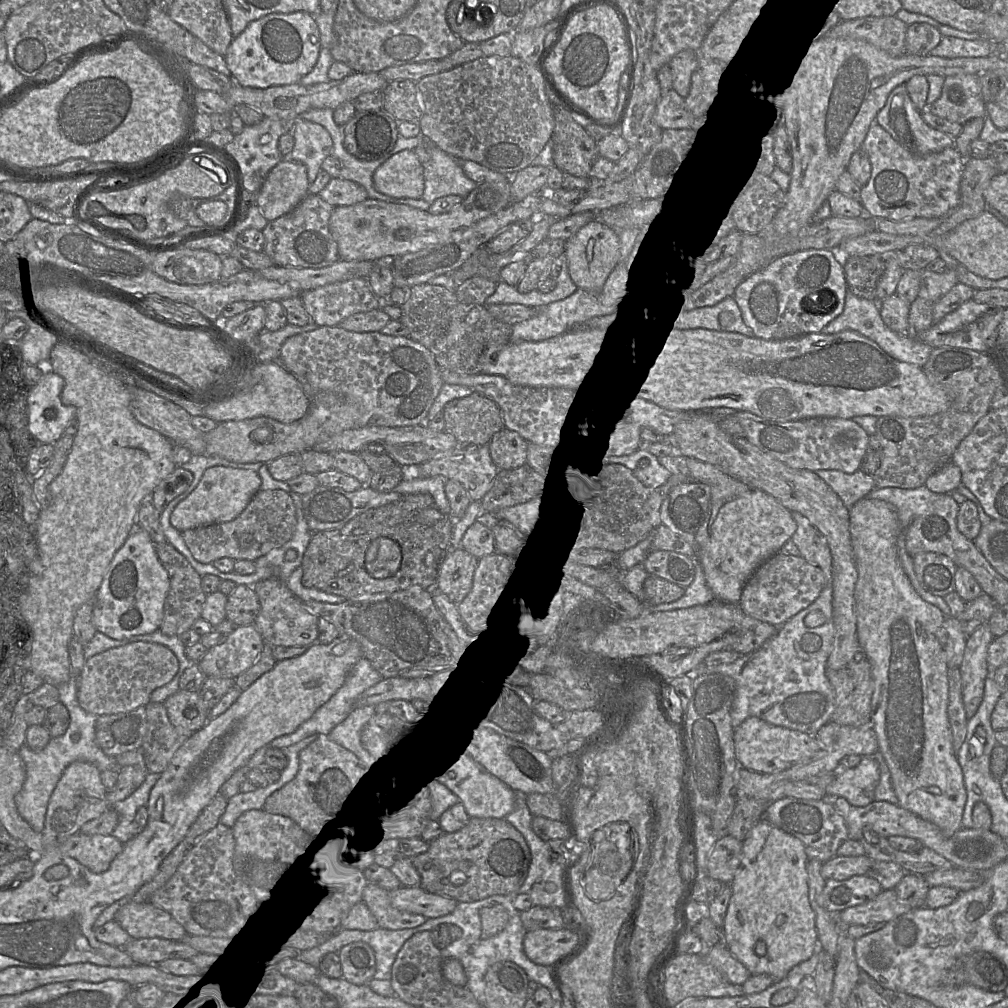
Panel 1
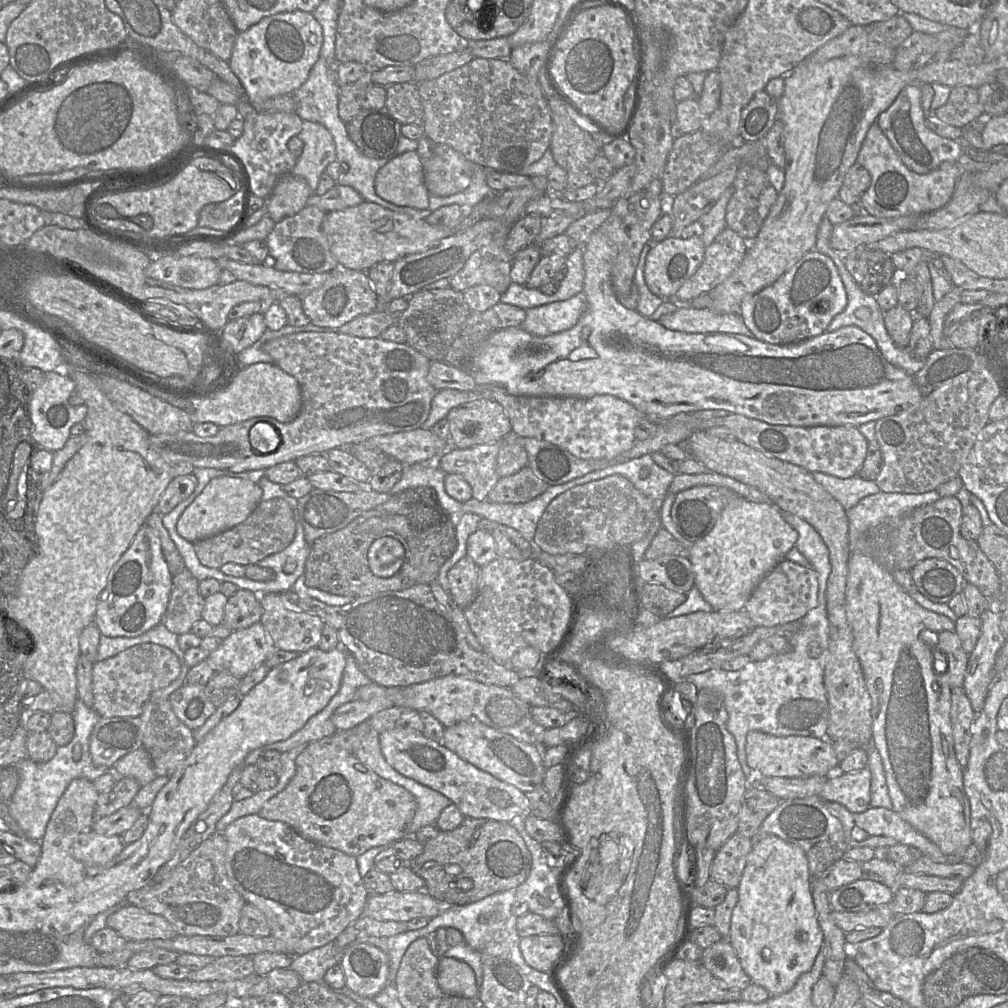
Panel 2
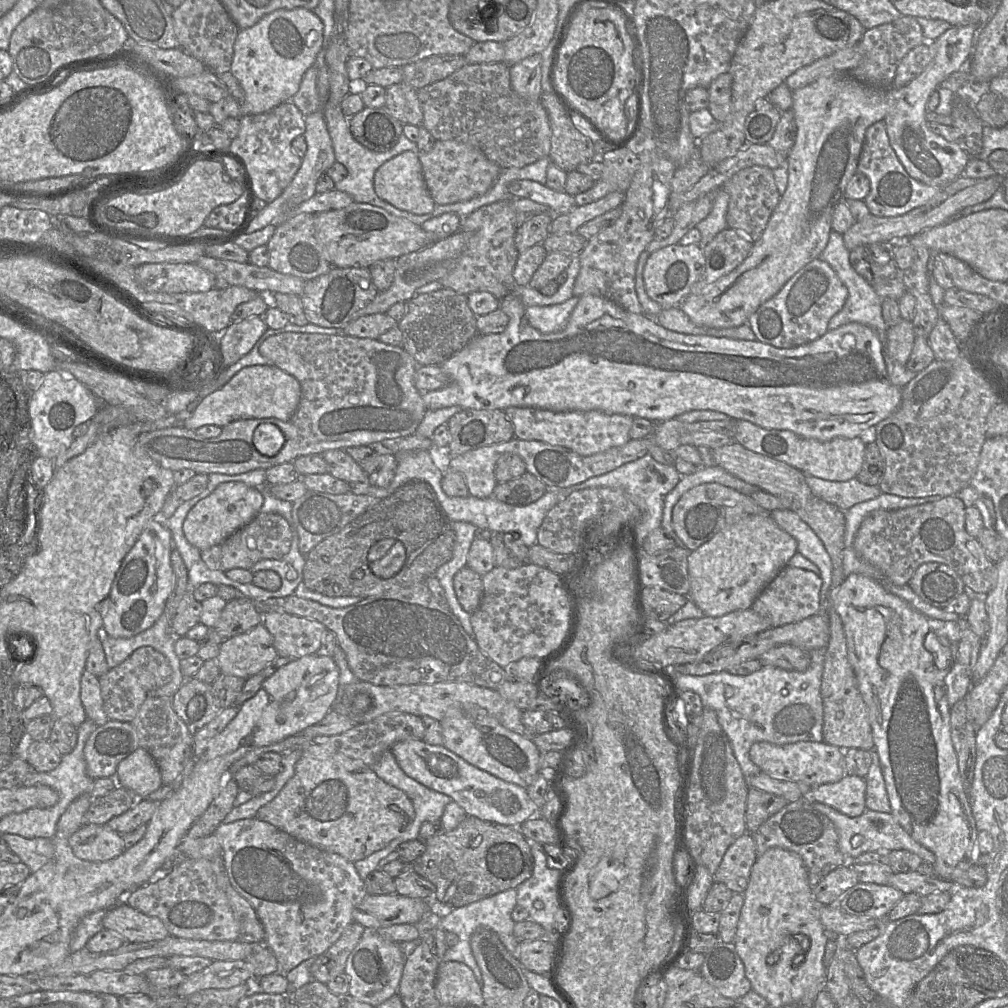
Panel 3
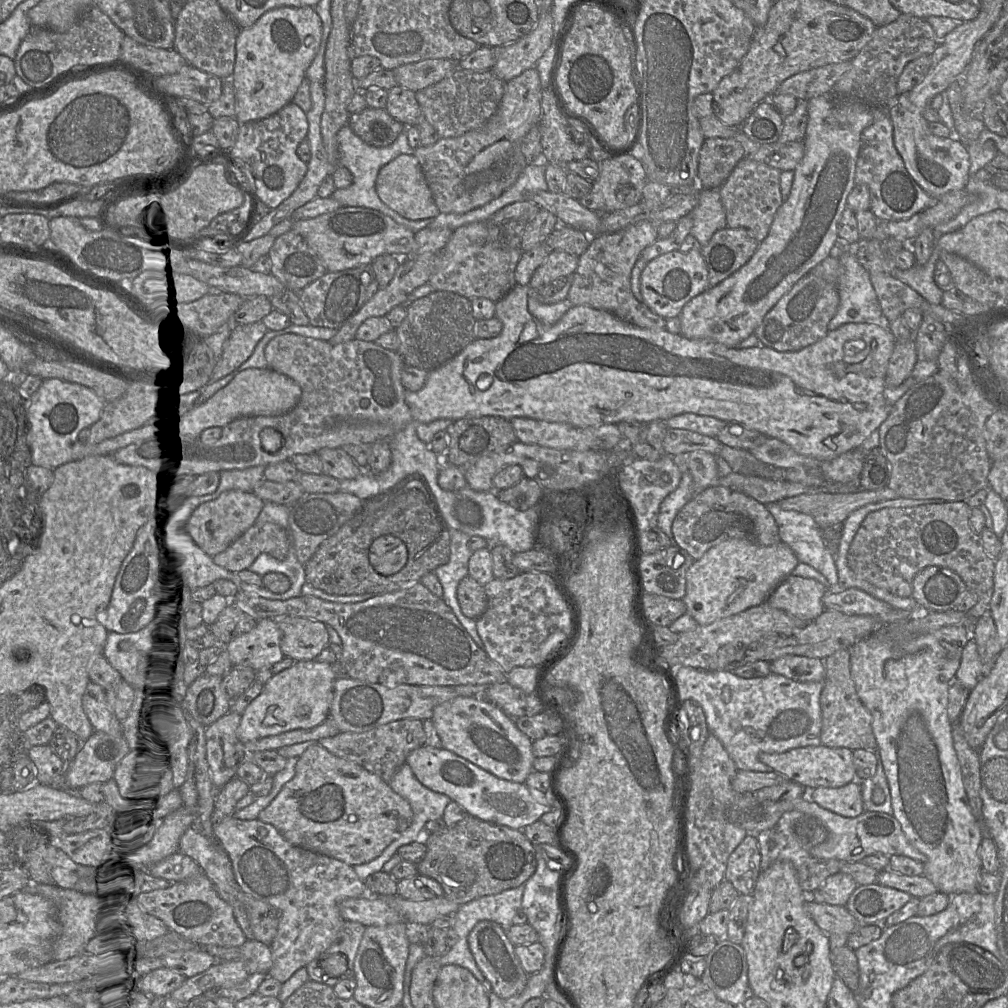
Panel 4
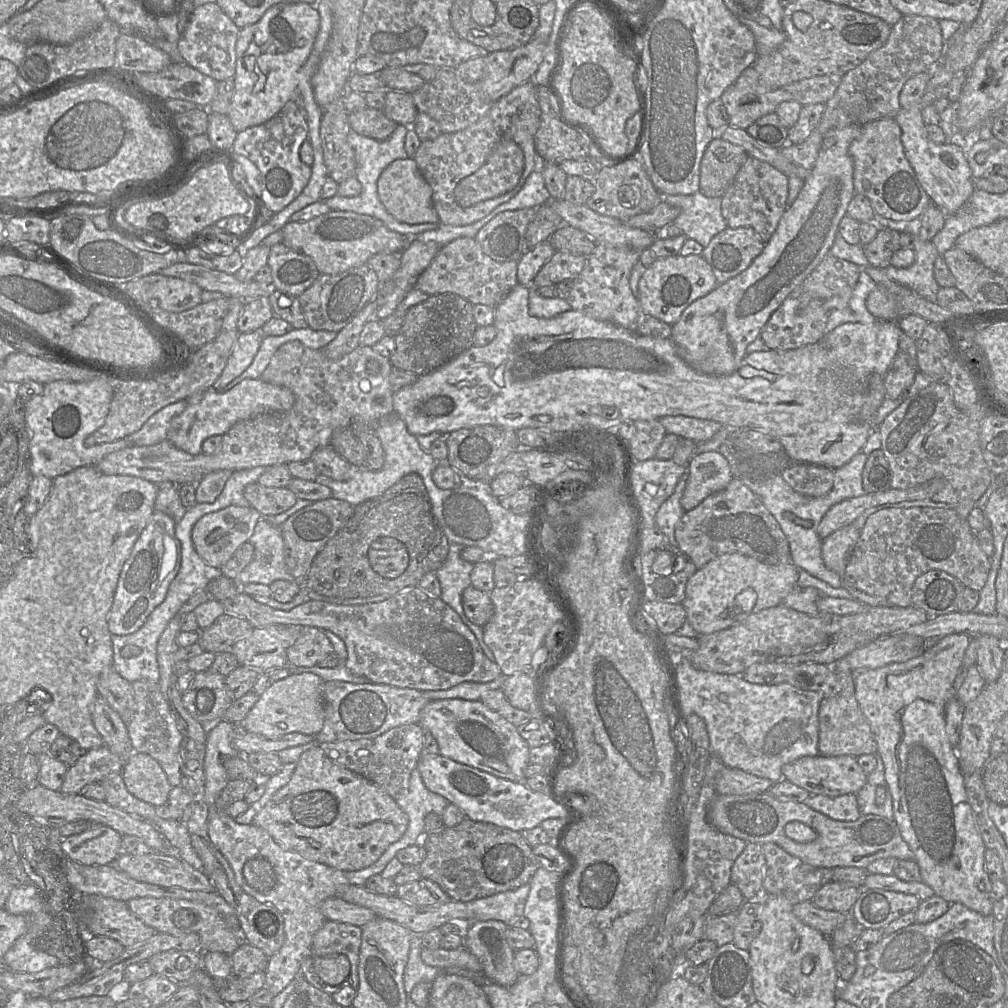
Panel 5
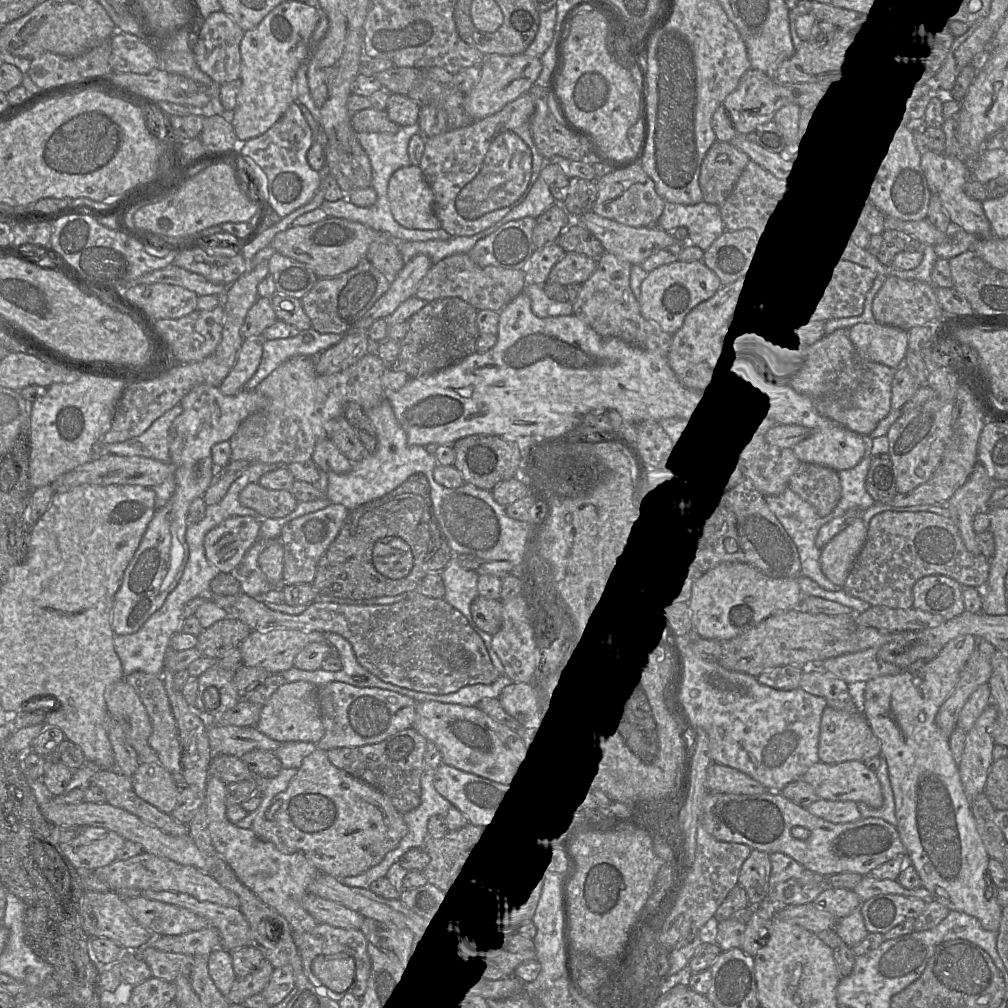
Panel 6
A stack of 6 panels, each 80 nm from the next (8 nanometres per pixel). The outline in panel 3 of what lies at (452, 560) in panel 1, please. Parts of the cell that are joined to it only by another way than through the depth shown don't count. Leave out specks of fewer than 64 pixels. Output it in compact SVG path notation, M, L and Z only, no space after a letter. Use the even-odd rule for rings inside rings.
M465 565L455 574L453 585L462 608L469 614L475 612L483 596L482 576Z

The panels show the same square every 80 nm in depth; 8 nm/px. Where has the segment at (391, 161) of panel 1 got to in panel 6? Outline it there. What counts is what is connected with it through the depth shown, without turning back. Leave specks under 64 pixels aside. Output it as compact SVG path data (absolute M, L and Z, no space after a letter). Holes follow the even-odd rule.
M416 165L396 170L388 183L387 197L394 219L403 227L436 230L441 223L434 213L434 194Z

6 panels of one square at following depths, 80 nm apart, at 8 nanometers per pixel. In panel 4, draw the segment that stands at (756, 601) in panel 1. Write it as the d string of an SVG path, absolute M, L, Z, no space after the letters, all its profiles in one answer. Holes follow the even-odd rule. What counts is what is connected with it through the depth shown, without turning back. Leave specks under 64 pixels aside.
M791 574L776 586L766 602L801 620L812 621L825 610L822 597L826 592L817 580Z

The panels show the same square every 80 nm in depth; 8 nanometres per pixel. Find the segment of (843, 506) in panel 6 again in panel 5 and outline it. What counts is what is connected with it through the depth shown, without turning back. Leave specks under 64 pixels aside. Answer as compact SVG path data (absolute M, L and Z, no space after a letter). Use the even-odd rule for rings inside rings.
M859 452L844 466L834 470L834 504L848 498L859 497L866 492L862 486L862 472L869 455Z

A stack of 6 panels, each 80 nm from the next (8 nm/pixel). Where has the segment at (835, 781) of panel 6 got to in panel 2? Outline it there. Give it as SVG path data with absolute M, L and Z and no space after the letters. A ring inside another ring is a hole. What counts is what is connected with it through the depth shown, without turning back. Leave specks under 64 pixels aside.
M750 731L745 746L748 765L765 777L805 778L826 776L839 765L829 739L806 736L774 736L760 731Z

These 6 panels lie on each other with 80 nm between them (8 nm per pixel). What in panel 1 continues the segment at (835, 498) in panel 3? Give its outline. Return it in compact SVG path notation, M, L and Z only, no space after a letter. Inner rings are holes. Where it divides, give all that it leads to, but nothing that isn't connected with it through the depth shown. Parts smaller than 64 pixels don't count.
M860 469L851 474L839 470L817 470L815 473L831 487L849 509L876 488L872 476Z

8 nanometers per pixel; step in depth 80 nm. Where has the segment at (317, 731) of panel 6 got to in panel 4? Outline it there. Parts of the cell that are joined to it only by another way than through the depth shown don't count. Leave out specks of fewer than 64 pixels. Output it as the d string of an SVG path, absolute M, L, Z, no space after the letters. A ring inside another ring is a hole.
M318 659L296 661L266 682L261 693L245 708L237 728L238 739L246 744L260 738L320 725L329 717L336 679L337 670L328 662Z

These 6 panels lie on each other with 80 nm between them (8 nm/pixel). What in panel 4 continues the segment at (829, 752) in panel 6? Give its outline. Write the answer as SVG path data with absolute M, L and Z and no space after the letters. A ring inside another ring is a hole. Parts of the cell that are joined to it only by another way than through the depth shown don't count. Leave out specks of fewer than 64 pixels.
M840 649L823 660L826 675L820 696L822 712L821 744L831 748L875 750L877 742L872 731L872 718L859 699L850 673L848 649Z

